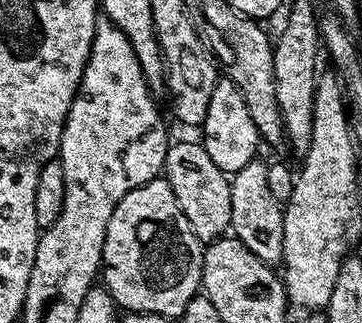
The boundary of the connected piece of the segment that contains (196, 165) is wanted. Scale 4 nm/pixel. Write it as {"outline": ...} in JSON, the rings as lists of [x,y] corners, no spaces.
{"outline":[[[181,140],[170,143],[165,155],[163,178],[179,202],[179,210],[187,218],[191,230],[202,242],[222,239],[231,228],[231,180],[211,157],[207,155],[204,143],[193,140]]]}

